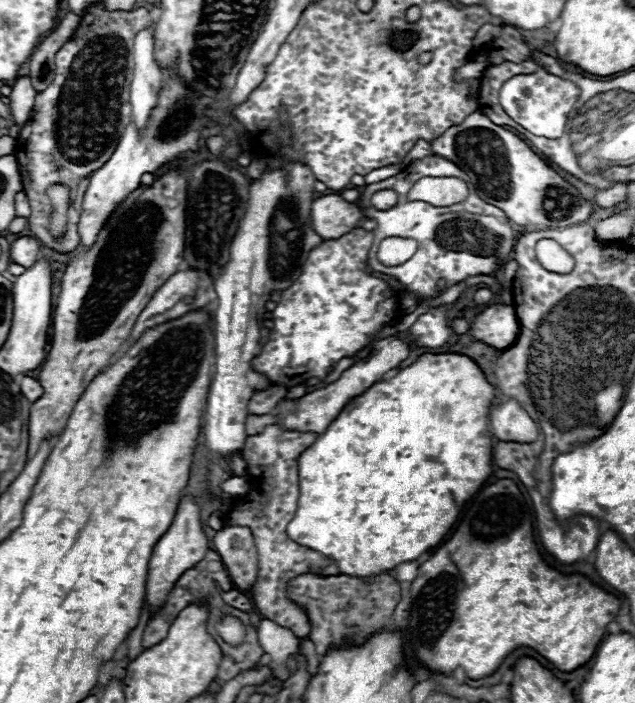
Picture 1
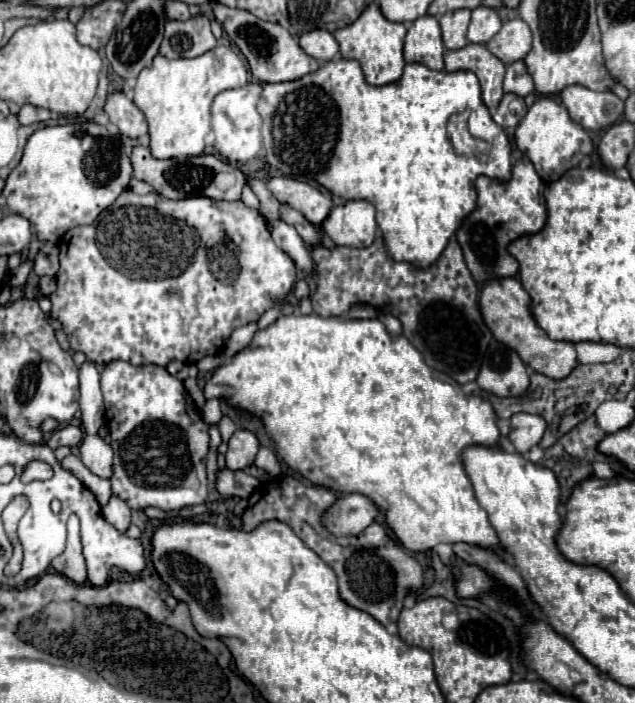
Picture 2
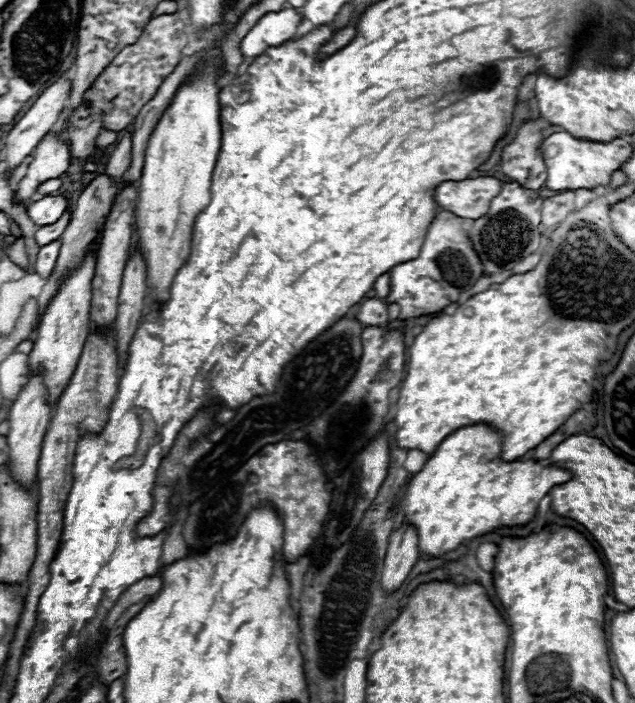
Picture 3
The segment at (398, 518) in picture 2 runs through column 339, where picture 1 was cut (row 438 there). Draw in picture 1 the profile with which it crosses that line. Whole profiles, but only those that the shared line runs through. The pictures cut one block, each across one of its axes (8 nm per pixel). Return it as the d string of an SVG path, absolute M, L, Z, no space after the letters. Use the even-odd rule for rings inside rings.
M422 354L412 366L398 372L398 376L376 382L372 388L368 388L364 394L352 398L344 410L338 414L334 422L322 432L316 442L306 448L298 460L298 474L300 474L300 496L298 496L298 510L288 524L286 530L290 530L290 538L296 540L302 546L308 546L324 556L328 556L340 570L340 574L356 576L356 578L370 578L388 570L394 570L402 562L416 560L420 554L424 554L428 548L434 548L442 542L446 532L452 528L452 524L458 518L458 512L462 510L464 502L480 490L480 486L488 480L492 474L492 434L488 430L488 414L494 400L494 386L488 384L482 370L462 354Z

